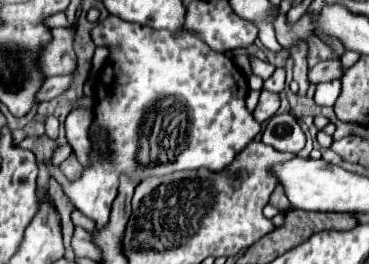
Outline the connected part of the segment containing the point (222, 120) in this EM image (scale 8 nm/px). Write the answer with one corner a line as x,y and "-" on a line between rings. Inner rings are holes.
107,16
97,26
93,26
91,38
95,46
105,46
109,50
101,70
103,74
95,84
93,124
101,126
101,130
109,134
111,158
101,158
101,154
97,154
97,146
91,142
89,166
83,168
83,174
77,182
65,186
65,192
77,210
97,222
97,228
109,222
109,212
117,196
121,174
167,176
171,172
191,170
191,160
193,170
209,168
219,172
259,134
261,124
245,106
245,96
249,90
247,76
229,56
213,52
193,34
169,34
167,30
153,30
149,26
125,22
117,16
-
141,146
149,150
145,158
141,154

